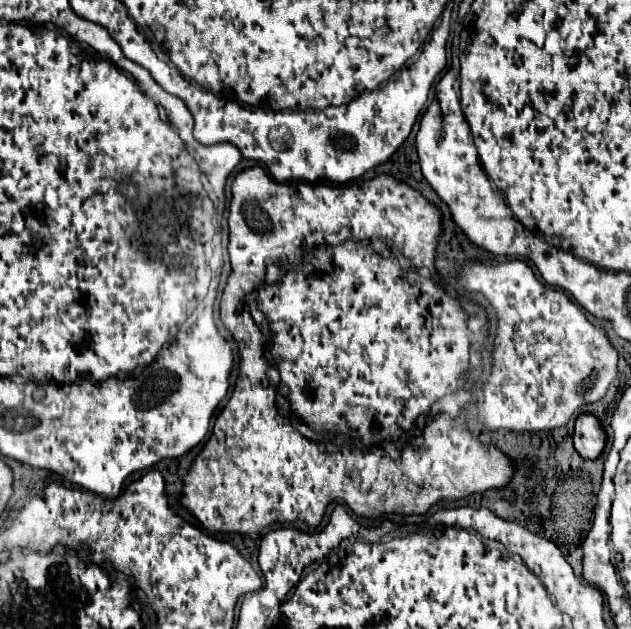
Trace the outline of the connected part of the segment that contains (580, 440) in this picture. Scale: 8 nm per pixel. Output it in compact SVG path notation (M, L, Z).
M581 414L575 420L575 450L583 458L597 458L603 452L607 434L593 414Z

